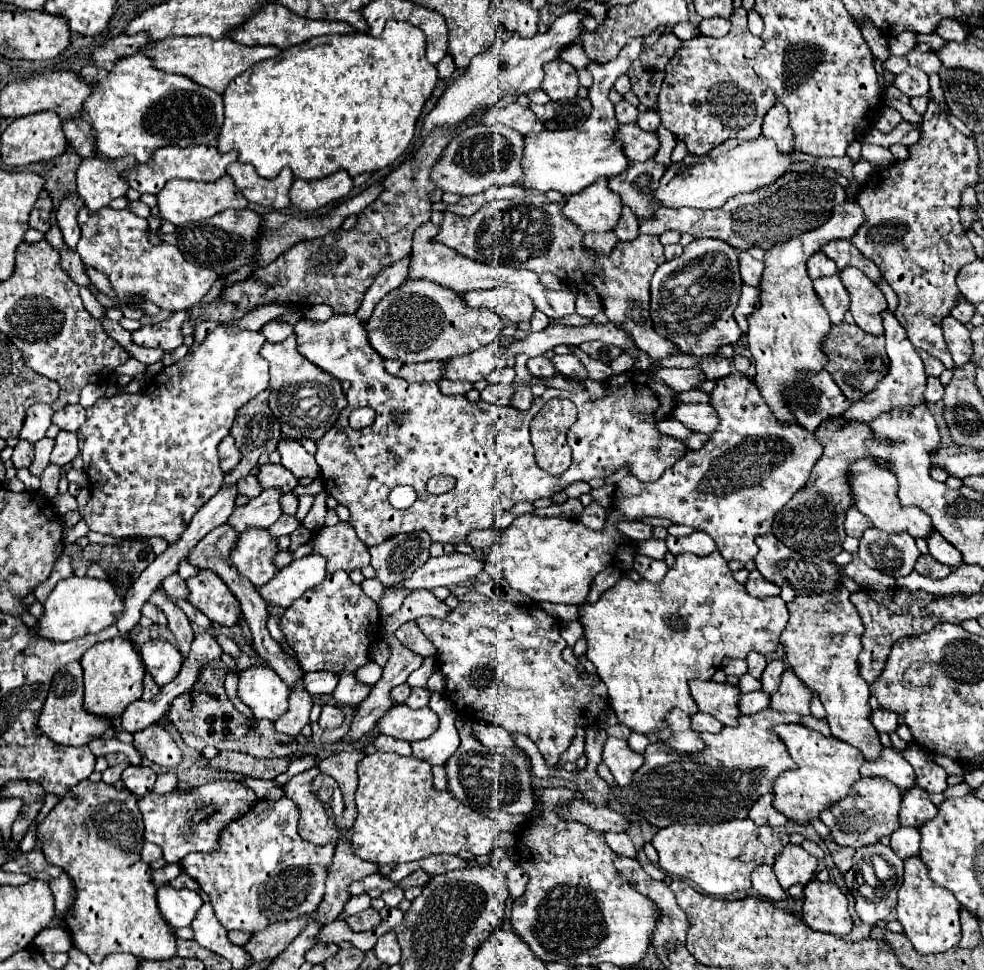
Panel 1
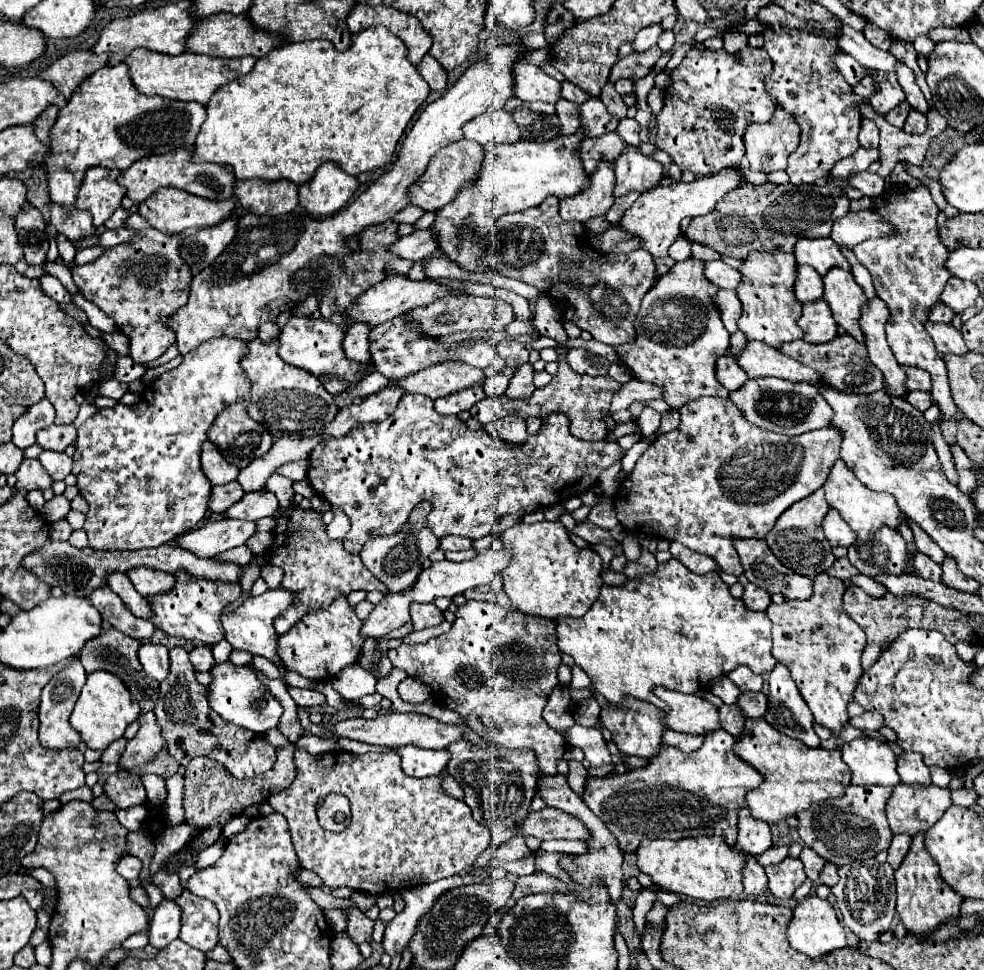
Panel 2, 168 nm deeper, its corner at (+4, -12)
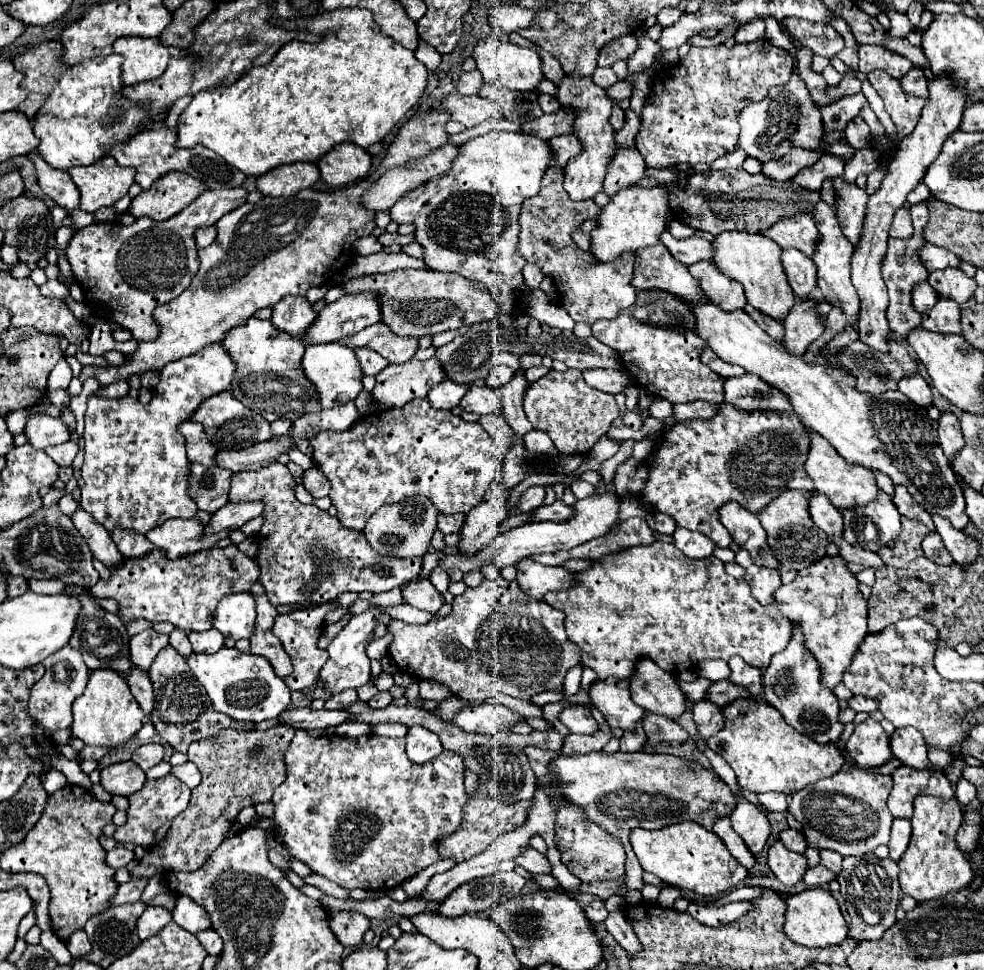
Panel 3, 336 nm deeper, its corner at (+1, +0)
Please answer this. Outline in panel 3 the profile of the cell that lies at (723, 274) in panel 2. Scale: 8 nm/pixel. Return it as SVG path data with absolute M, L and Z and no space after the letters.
M667 232L661 234L661 242L671 250L671 254L681 262L681 264L695 264L699 260L709 260L713 262L713 254L715 250L711 250L711 242L699 238L699 236L691 236L685 240L677 240Z

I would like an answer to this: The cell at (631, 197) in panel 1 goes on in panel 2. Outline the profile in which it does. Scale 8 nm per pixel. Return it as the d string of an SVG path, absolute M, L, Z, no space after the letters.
M626 144L622 154L614 160L616 166L616 188L614 196L640 190L646 192L662 180L662 164L650 160L640 148Z

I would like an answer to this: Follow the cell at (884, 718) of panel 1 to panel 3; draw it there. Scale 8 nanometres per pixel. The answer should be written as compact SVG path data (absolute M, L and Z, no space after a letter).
M853 696L849 700L849 708L855 712L875 712L879 710L879 704L873 698L865 698L865 696Z

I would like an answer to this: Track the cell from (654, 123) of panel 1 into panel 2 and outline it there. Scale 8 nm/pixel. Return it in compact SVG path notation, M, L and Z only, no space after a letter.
M624 118L620 122L620 126L616 128L616 134L628 144L634 144L634 146L640 144L640 136L638 136L640 134L640 126L638 126L638 122L634 118Z

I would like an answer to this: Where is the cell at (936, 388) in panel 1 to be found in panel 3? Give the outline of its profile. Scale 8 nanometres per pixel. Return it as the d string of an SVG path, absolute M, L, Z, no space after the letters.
M913 374L913 376L905 376L901 382L899 382L899 390L911 398L915 404L919 406L931 406L931 388L927 384L927 380L919 374Z

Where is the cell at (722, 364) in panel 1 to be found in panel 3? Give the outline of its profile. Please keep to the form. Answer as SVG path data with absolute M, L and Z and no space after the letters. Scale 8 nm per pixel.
M643 290L637 294L637 302L617 318L595 322L591 328L595 338L621 356L625 370L649 394L673 404L693 400L717 404L723 400L725 378L701 364L699 354L707 342L695 334L695 314L691 314L691 306L675 298L675 294L667 294L665 290Z

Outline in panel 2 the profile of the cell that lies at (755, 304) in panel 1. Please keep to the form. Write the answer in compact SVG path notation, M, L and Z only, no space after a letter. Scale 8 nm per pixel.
M718 290L714 296L714 304L720 310L720 318L726 326L726 330L730 334L734 334L738 330L736 324L742 314L742 306L740 306L740 300L736 298L736 292L734 290Z

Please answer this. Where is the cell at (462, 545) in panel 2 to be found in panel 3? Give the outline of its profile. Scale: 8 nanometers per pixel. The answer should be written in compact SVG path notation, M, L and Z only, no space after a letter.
M439 514L439 530L443 534L453 534L453 532L459 532L463 528L463 522L465 522L465 516L463 514L455 514L455 516L445 516L445 514Z

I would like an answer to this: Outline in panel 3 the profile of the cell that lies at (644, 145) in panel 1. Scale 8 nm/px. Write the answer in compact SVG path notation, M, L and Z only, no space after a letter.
M573 134L551 138L549 144L551 144L553 152L555 152L555 162L559 166L565 166L571 158L575 158L575 156L579 156L583 152L583 144Z

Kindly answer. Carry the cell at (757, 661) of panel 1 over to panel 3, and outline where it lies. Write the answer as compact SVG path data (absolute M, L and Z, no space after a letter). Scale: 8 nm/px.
M733 656L729 660L729 668L731 668L731 682L737 686L745 686L753 696L759 696L761 692L761 670L749 666L747 662L743 662L743 658Z

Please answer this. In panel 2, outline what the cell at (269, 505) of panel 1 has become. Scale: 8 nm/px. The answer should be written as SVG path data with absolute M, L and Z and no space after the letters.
M218 520L206 522L198 530L178 536L176 542L182 550L188 550L198 558L212 558L220 552L242 546L254 532L256 532L254 522Z

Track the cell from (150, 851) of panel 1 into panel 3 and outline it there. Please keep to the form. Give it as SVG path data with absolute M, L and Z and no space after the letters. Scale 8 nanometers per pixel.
M119 846L119 848L113 848L113 850L109 850L107 852L107 864L111 866L111 868L123 868L123 866L127 866L131 860L135 858L135 854L133 854L133 850L129 850L129 848L123 848L123 846Z

